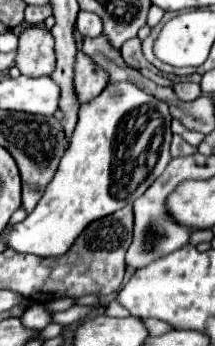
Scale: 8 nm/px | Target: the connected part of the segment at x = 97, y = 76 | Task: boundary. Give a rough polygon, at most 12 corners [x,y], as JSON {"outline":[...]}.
{"outline":[[78,51],[75,90],[89,102],[109,84],[109,74]]}

